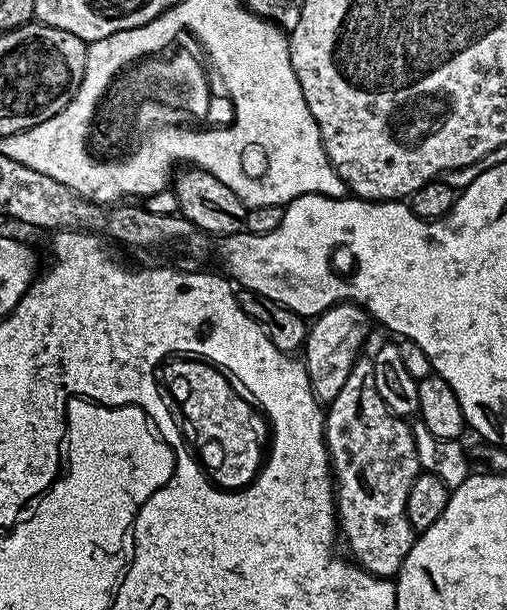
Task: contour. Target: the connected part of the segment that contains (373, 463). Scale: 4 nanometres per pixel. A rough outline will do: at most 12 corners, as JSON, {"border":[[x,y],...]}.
{"border":[[356,360],[326,409],[337,523],[395,578],[421,449]]}

